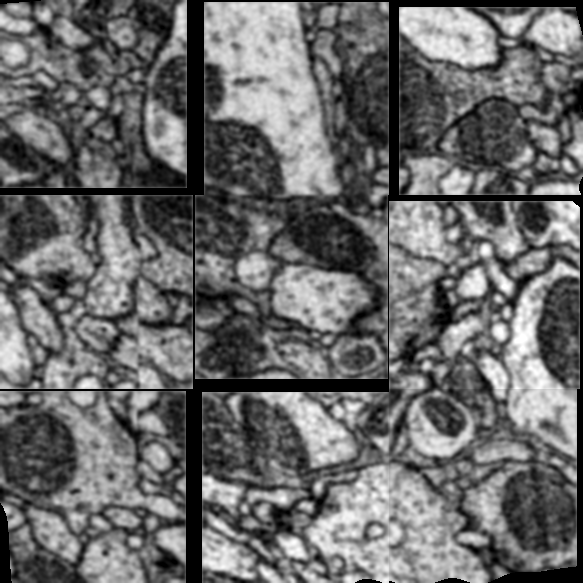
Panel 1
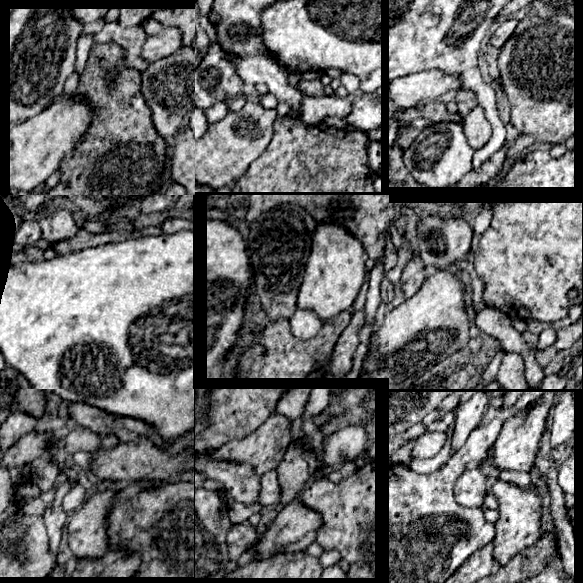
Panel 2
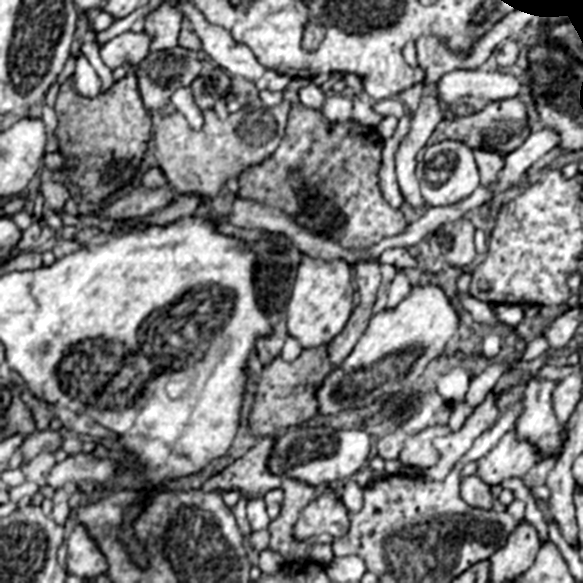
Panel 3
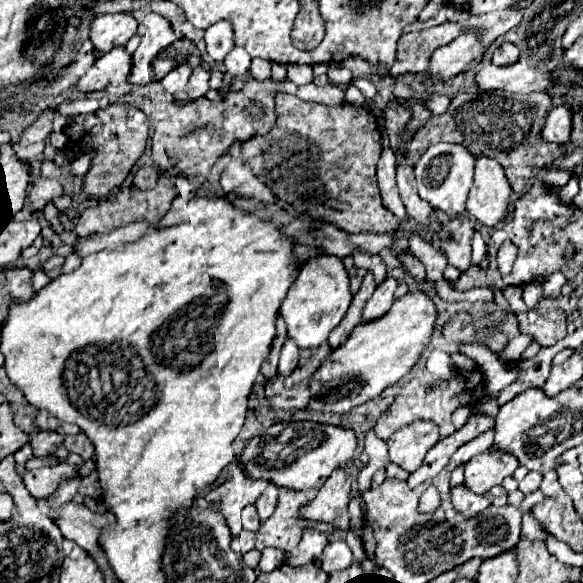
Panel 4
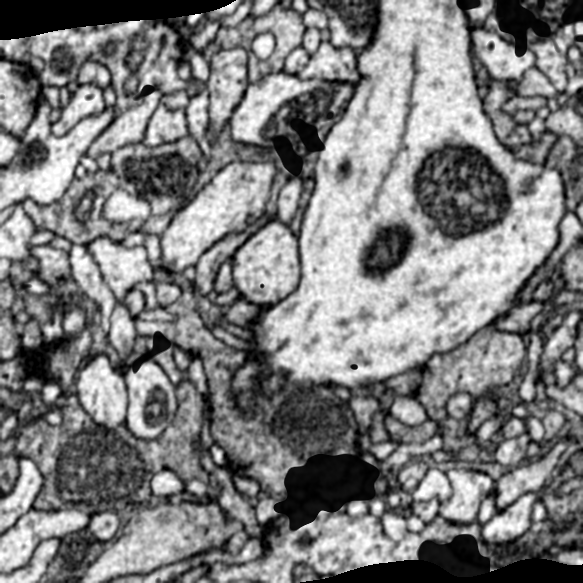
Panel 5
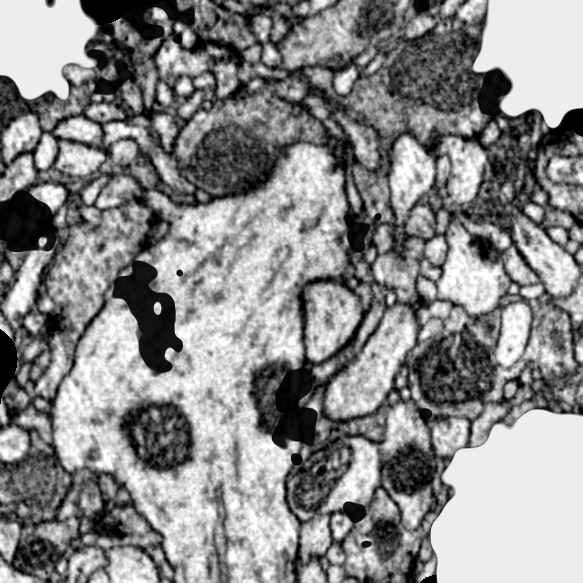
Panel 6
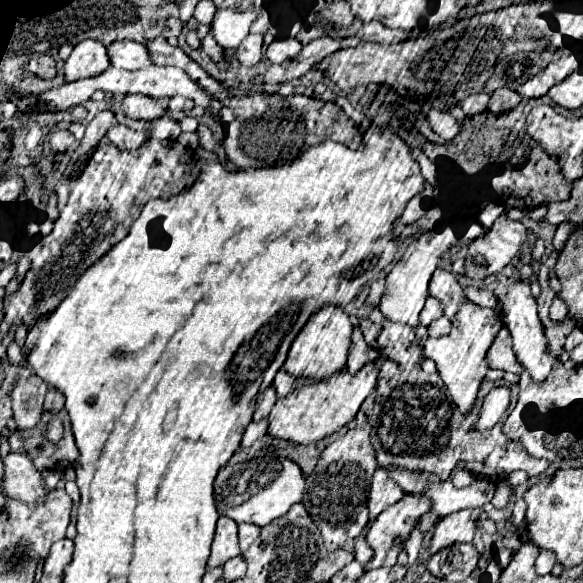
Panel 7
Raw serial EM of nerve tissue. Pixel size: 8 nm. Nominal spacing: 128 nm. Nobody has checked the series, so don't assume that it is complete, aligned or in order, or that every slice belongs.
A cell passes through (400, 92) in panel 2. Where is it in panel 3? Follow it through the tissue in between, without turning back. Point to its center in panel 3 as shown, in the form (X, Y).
(488, 86)

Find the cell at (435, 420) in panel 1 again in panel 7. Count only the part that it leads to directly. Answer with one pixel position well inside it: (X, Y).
(407, 287)

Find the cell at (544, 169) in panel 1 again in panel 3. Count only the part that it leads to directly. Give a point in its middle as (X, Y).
(188, 40)

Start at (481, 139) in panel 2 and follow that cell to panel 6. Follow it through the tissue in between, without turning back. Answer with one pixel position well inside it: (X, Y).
(468, 159)

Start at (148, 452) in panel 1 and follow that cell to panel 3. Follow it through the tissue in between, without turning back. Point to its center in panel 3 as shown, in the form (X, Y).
(418, 452)

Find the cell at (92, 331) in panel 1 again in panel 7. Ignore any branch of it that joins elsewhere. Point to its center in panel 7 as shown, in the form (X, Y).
(247, 535)

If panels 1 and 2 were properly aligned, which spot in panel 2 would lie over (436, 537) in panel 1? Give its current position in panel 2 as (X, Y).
(553, 165)

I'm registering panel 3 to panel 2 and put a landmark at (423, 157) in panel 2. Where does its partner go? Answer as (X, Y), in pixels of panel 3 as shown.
(433, 165)

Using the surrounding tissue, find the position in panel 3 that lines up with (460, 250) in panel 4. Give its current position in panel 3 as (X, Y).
(461, 259)

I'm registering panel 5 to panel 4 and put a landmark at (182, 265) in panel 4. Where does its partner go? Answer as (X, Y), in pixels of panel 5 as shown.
(405, 315)

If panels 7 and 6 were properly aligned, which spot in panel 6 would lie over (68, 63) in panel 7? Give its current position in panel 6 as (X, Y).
(2, 155)

